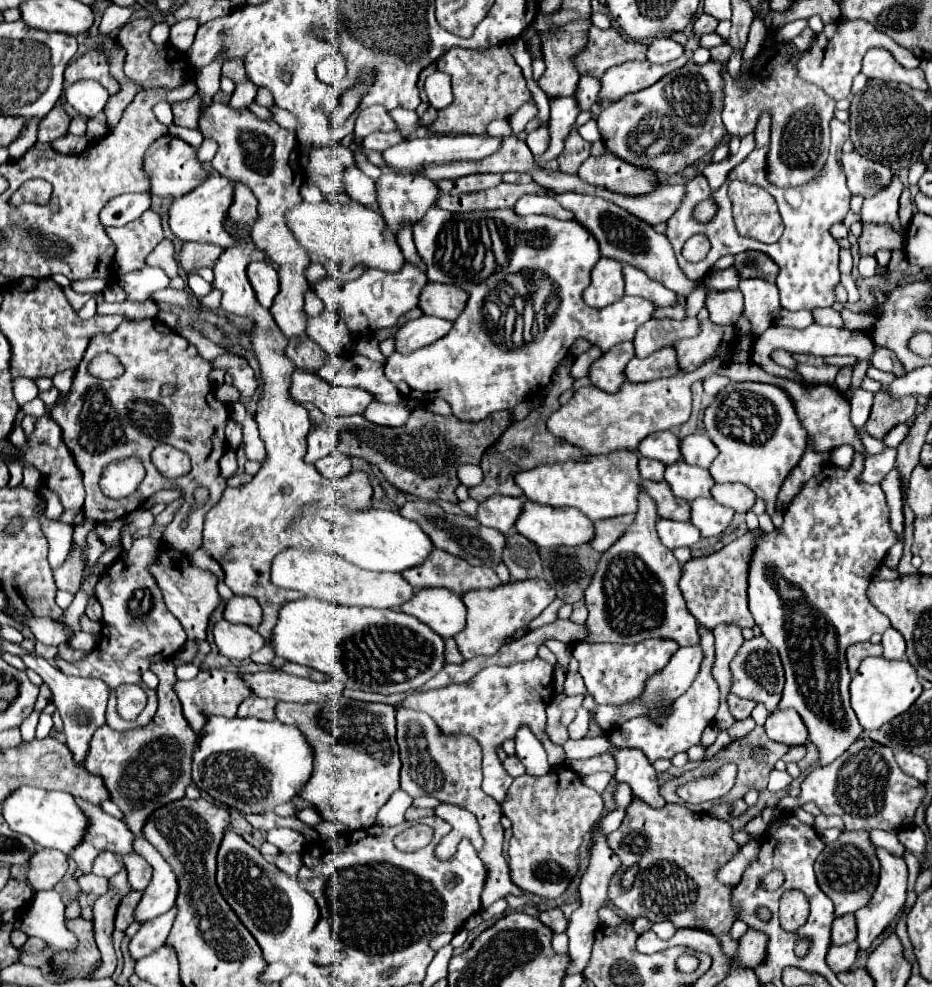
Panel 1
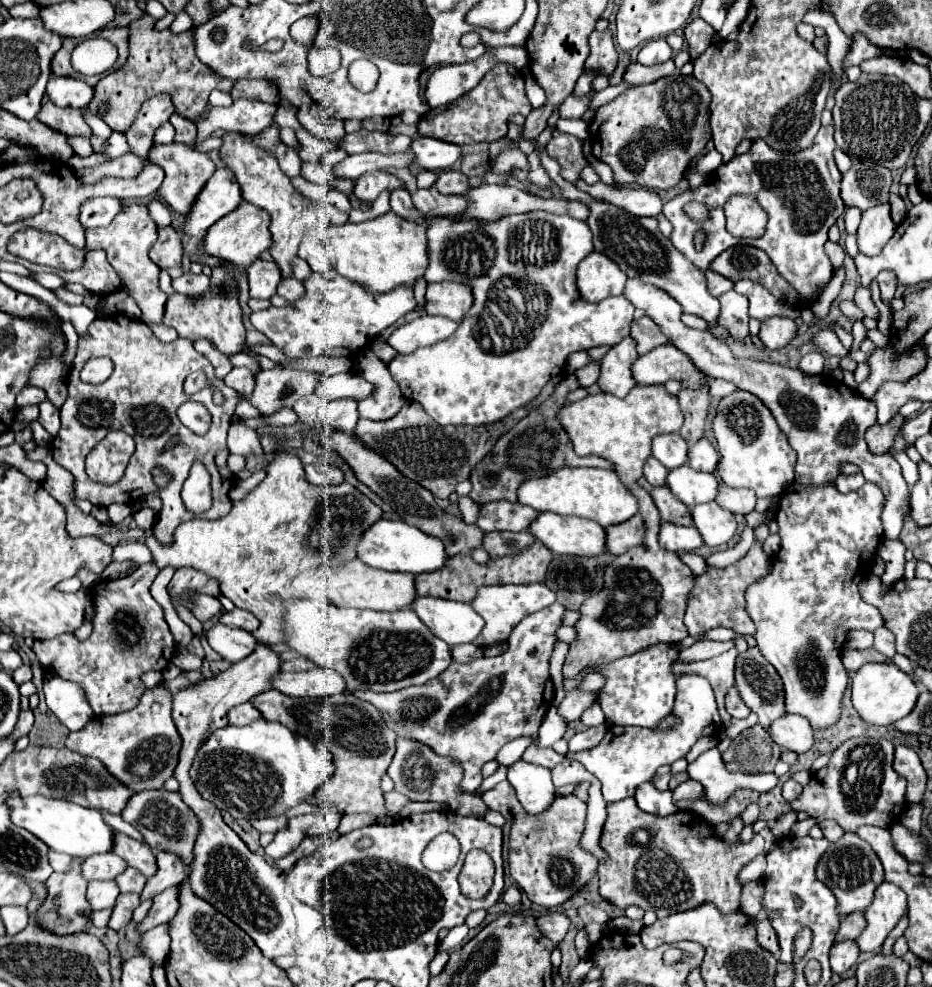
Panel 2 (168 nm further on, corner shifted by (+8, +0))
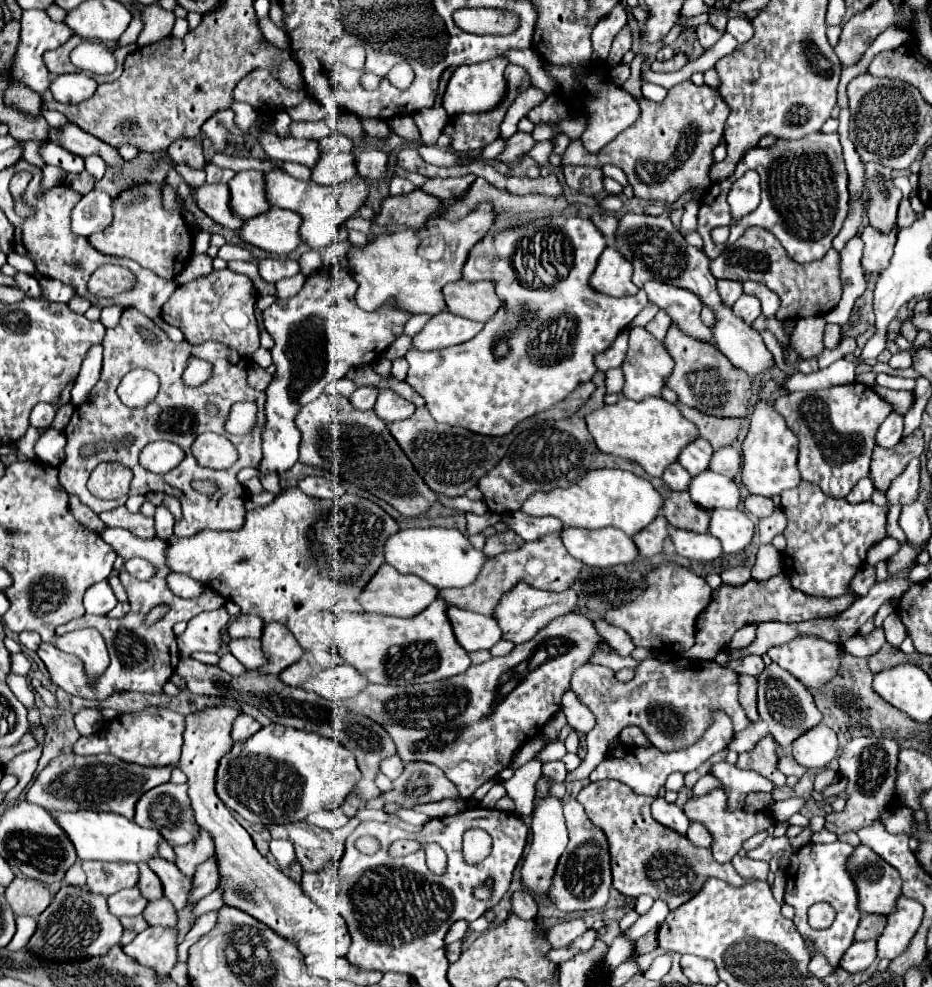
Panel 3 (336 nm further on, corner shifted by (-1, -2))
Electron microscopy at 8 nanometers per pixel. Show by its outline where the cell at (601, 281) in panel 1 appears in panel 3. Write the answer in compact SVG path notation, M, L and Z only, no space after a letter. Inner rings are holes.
M606 248L590 276L590 286L608 296L634 296L638 288L632 282L632 264L614 248Z

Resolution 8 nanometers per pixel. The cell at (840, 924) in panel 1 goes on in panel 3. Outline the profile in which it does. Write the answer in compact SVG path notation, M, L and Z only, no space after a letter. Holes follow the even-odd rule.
M866 914L860 918L860 924L856 928L856 940L874 940L882 934L886 926L886 916L878 914Z

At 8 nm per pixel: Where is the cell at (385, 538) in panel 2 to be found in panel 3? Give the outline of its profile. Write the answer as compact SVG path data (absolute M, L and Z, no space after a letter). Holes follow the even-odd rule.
M406 528L388 538L384 548L386 564L394 566L402 574L416 574L442 588L464 588L472 584L486 560L484 552L472 548L468 538L454 528Z

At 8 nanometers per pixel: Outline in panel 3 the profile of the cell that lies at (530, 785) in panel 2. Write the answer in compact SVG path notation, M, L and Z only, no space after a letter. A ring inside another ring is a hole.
M540 776L536 782L532 826L530 826L532 828L532 846L530 846L530 852L522 864L522 884L538 894L548 892L558 858L562 856L562 852L568 844L568 832L566 832L566 824L564 824L564 816L562 816L562 798L550 794L552 786L554 786L554 782L548 776Z

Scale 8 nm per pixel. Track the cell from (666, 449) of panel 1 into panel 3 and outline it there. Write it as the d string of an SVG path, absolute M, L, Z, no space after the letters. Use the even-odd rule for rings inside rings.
M696 438L692 440L678 456L678 462L682 464L682 468L686 468L692 476L696 476L698 472L708 470L708 462L712 458L714 448L710 446L710 442L706 442L704 438Z

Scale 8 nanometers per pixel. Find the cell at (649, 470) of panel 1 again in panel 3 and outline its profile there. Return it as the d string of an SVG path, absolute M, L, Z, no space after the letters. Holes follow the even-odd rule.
M678 462L670 464L670 468L666 468L666 472L662 474L662 480L664 480L666 486L672 488L672 490L688 490L690 478L692 478L692 476L690 476Z

